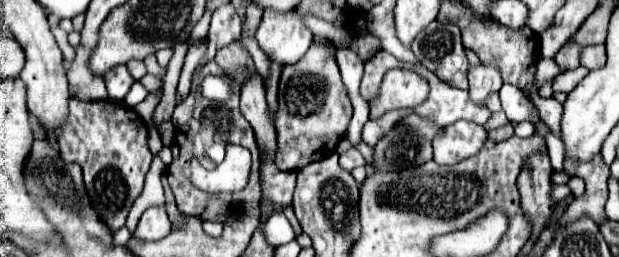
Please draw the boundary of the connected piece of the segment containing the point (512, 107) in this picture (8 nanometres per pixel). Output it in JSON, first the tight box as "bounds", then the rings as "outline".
{"bounds":[499,84,541,126],"outline":[[[503,84],[499,90],[499,100],[501,100],[501,108],[505,110],[509,122],[517,124],[517,122],[523,122],[525,118],[529,118],[533,126],[541,124],[541,118],[539,118],[539,114],[535,114],[533,104],[525,98],[525,94],[519,88]]]}

